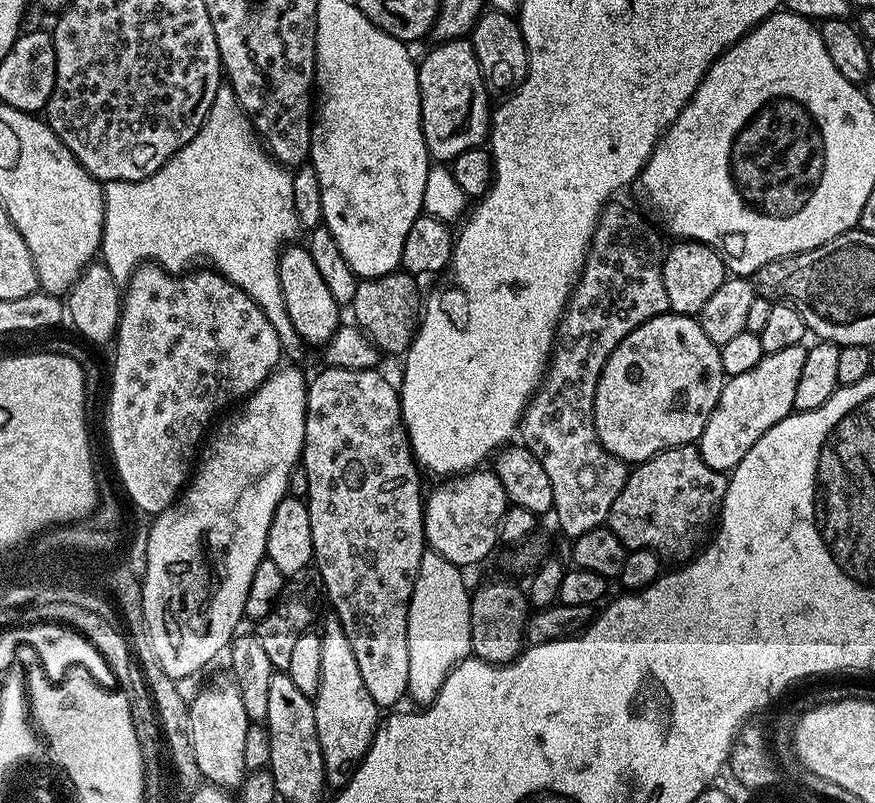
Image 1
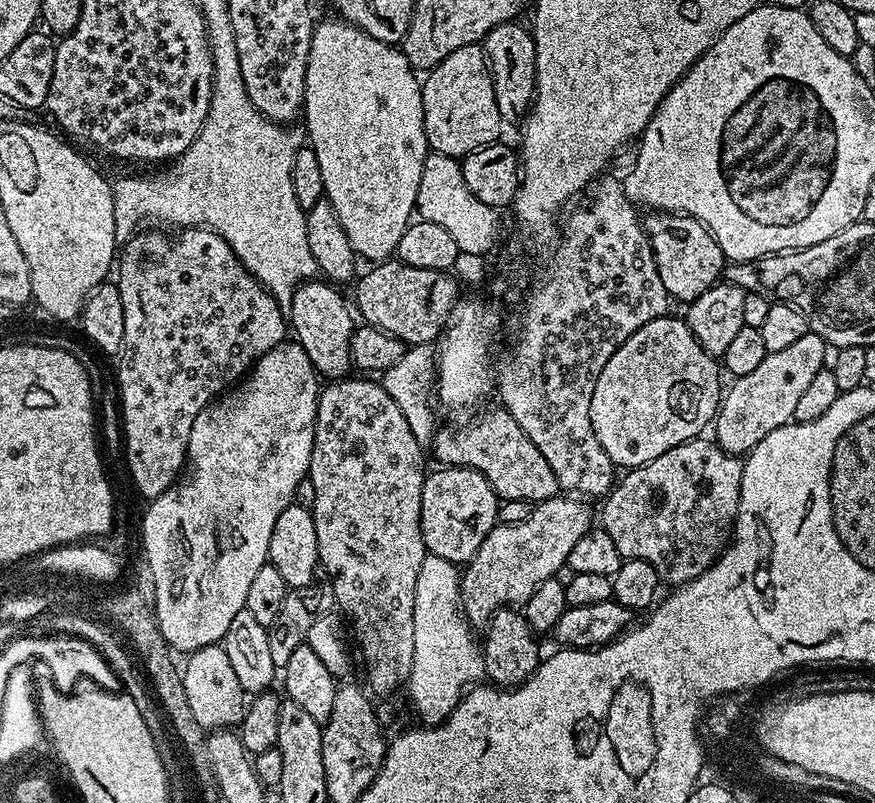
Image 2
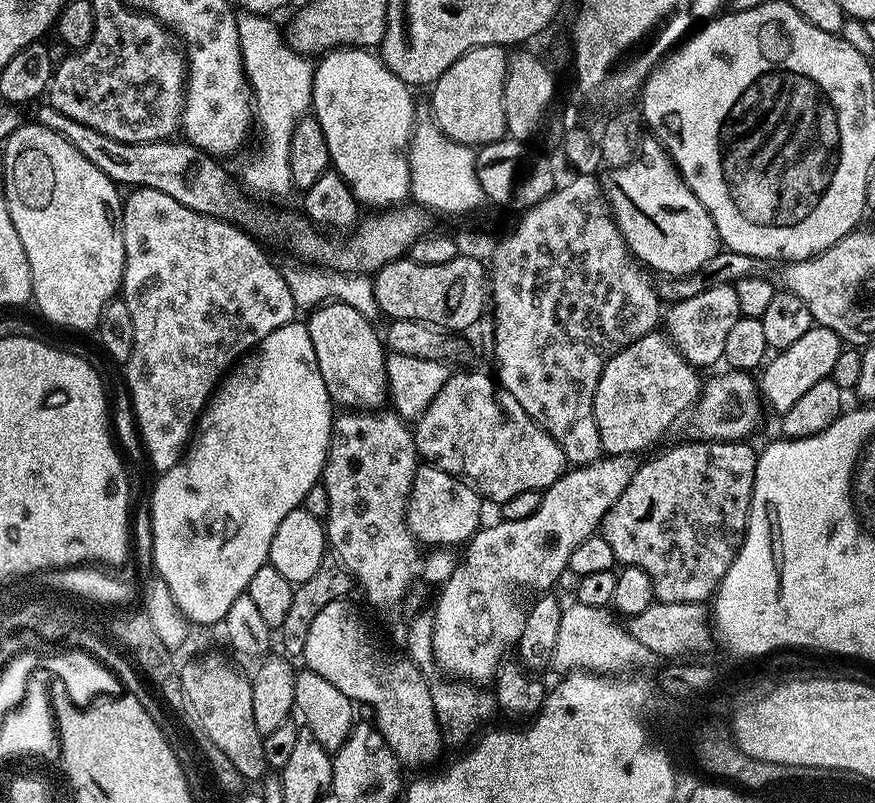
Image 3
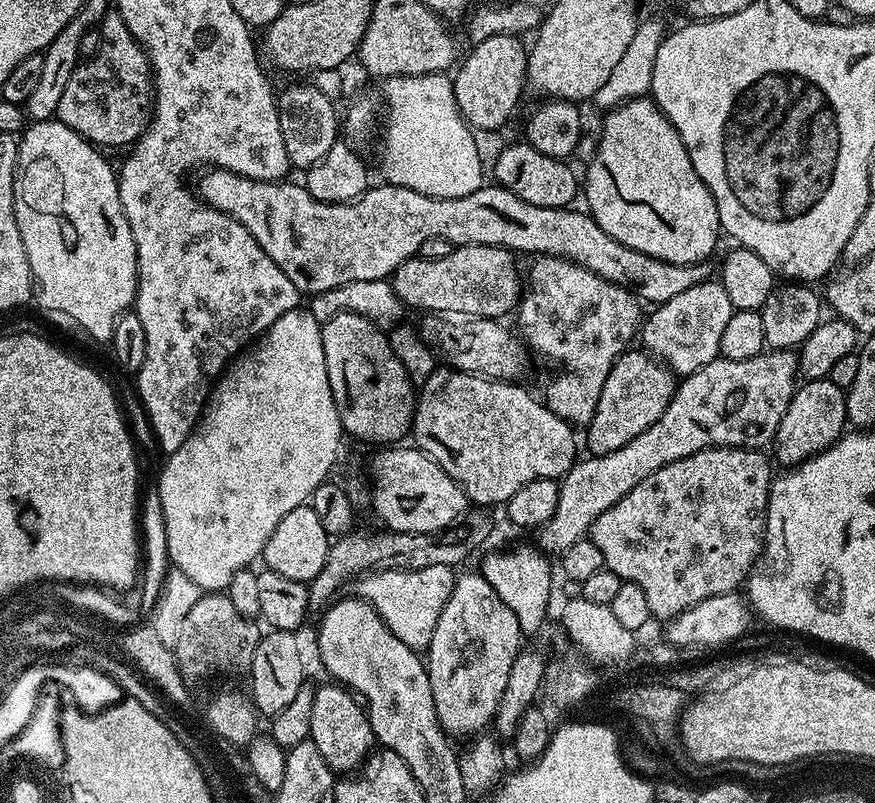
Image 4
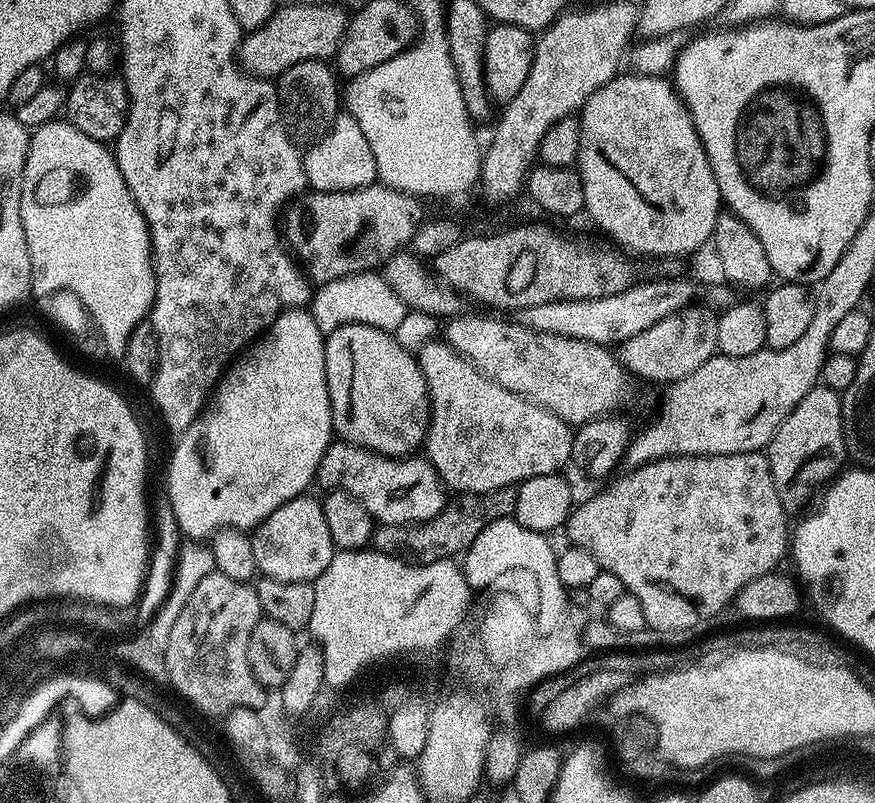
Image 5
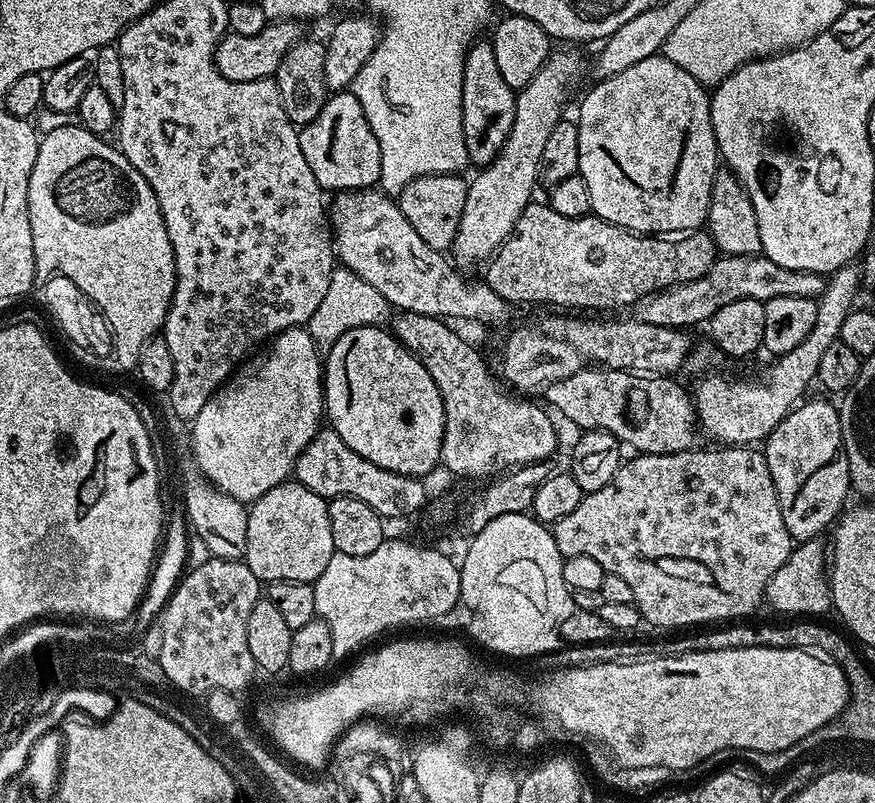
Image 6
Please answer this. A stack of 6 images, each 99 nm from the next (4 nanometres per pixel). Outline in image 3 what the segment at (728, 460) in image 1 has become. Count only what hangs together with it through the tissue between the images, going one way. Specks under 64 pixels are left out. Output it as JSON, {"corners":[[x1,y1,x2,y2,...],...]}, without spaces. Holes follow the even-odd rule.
{"corners":[[813,326,798,338,791,346,779,349,763,365,762,371,758,376,758,391,763,403,768,404,776,411,776,414,783,414,810,390,810,386,815,386,817,382,829,379,834,370,834,362,838,362,838,354,842,350,842,341,834,330],[776,356,776,357,775,357],[764,372,764,373,763,373]]}

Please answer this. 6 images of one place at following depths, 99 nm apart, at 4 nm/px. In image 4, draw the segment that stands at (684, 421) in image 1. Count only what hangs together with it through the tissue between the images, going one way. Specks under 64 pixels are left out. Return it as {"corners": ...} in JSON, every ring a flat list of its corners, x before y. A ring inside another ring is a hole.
{"corners":[[625,350,613,363,602,386,594,416,586,425,587,451,591,455,614,454,614,450,622,450,626,442,638,438,642,430,650,430,650,426,662,418,662,410,666,410,670,398,676,393,677,381,669,369,643,350,632,351]]}

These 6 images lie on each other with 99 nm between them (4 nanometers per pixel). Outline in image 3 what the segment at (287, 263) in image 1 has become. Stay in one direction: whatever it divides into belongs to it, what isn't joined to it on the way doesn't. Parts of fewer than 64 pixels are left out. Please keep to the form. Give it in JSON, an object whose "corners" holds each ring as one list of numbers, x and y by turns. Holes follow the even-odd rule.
{"corners":[[322,304,307,317,310,342,314,342,314,358,318,358,318,370,322,370,322,382,330,394,333,405,344,410,376,410,389,399,386,345,379,331,375,332,373,321,366,319,354,306,345,304]]}

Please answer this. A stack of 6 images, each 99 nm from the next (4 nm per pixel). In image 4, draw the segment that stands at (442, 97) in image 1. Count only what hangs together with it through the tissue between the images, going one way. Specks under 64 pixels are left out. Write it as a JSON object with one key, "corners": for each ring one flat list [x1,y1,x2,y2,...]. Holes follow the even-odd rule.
{"corners":[[494,34,485,40,475,41,471,45,473,47,472,53,465,60,463,57,459,61,454,72,452,85,454,86,456,101,460,107,460,113,464,115,465,122,473,129,479,130,481,128,484,132,492,132,495,128,502,127,515,114,516,107,520,104,520,95,526,92,528,78,528,48,522,41,523,39,520,36]]}

